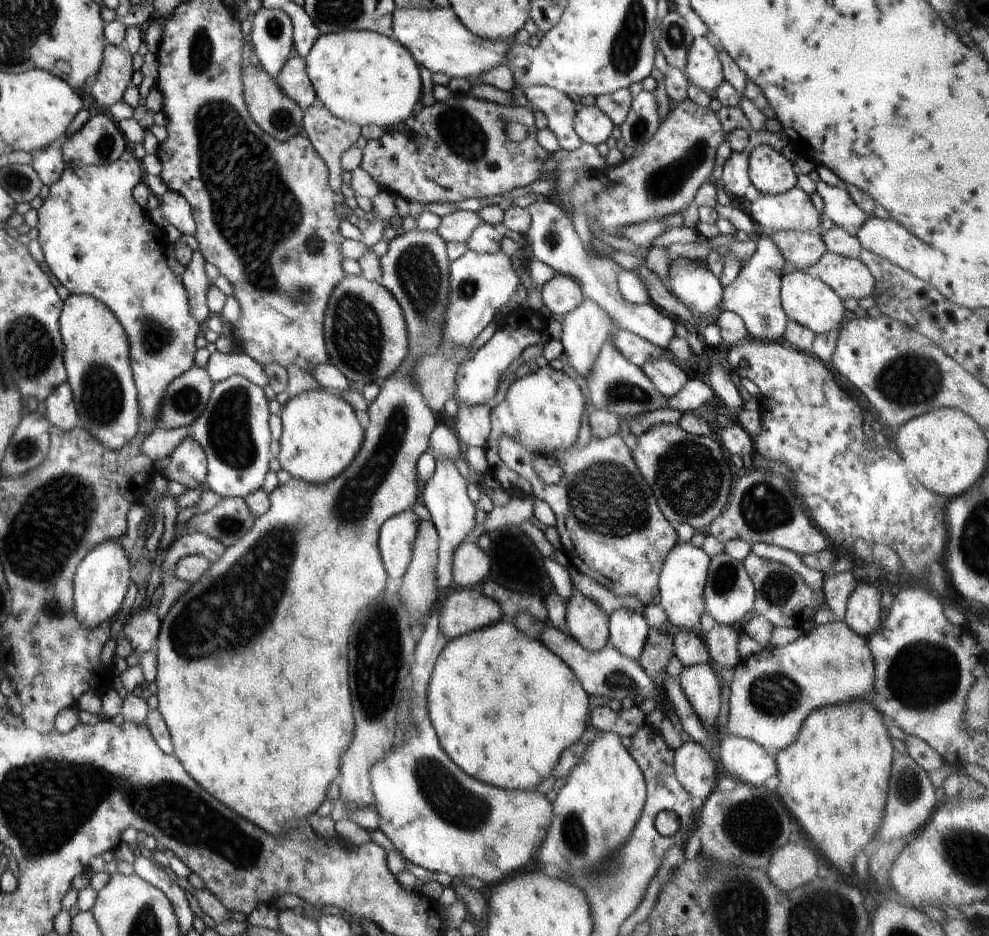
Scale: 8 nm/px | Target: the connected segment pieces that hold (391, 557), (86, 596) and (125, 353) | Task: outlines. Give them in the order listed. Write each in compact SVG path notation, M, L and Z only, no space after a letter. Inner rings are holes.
M412 508L391 516L379 530L380 554L392 578L402 578L408 570L421 518Z
M110 539L96 545L78 565L73 578L73 611L85 628L94 629L114 617L122 608L130 586L131 564L123 551L123 539Z
M71 294L63 301L59 329L64 345L63 361L67 372L67 385L73 392L80 426L87 428L107 449L118 450L137 436L137 388L129 359L129 340L126 331L114 313L97 298L85 294Z

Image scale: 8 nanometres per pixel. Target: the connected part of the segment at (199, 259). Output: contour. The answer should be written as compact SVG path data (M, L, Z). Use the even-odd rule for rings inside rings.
M193 251L190 263L181 275L184 288L187 290L189 309L201 327L205 327L212 315L206 300L212 281L206 277L204 264L205 258L200 251Z

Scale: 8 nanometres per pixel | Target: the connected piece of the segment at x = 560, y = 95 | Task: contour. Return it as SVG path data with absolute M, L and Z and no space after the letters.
M518 87L529 100L530 107L541 110L550 121L550 129L558 139L560 149L575 151L583 140L574 130L575 103L562 91L547 87Z

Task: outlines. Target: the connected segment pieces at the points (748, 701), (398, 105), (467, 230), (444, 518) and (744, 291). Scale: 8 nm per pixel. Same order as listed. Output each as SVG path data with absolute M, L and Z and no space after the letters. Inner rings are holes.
M829 622L804 632L786 646L765 646L750 658L739 659L734 667L733 680L729 684L729 715L726 730L735 737L753 740L768 753L775 754L789 747L810 712L822 706L841 705L861 699L869 699L875 681L873 658L864 637L858 636L844 622Z
M363 30L344 31L320 35L305 56L306 74L312 83L318 100L344 122L357 124L360 128L368 125L379 126L383 131L399 128L413 114L416 103L423 96L420 65L396 39Z
M456 211L440 219L437 233L446 242L466 242L468 237L484 221L476 211Z
M447 421L436 423L436 428L429 438L429 451L434 457L436 466L435 473L429 481L424 484L421 490L424 506L432 515L432 522L438 531L440 542L436 567L437 585L440 588L450 588L453 582L453 558L455 550L463 543L464 538L475 527L474 519L477 508L474 502L468 497L466 491L467 481L456 467L456 458L463 458L462 444L455 435L453 426Z
M761 231L761 237L756 242L755 255L749 258L733 284L723 288L723 301L719 309L719 314L728 310L736 313L743 320L748 337L756 341L782 338L789 321L780 298L781 270L786 264L784 257L769 238L769 233Z

